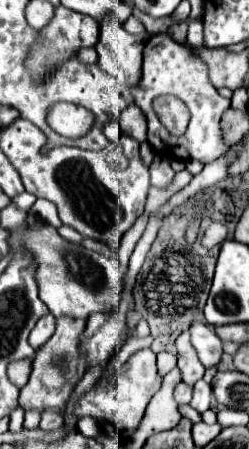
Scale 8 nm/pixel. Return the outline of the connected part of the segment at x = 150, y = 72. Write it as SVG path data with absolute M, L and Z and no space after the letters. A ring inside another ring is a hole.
M159 33L159 35L153 35L147 39L145 49L143 49L143 77L141 77L141 83L133 89L133 97L135 97L135 103L147 115L147 127L149 127L147 141L159 155L179 157L185 161L197 159L201 163L211 163L227 153L227 145L223 143L219 121L221 121L221 115L229 109L231 101L221 97L217 93L217 89L209 83L205 65L201 65L201 61L195 55L191 55L185 47L181 47L177 41L173 41L167 33ZM159 95L175 95L191 111L189 127L181 137L171 135L161 125L159 117L155 115L153 99Z

